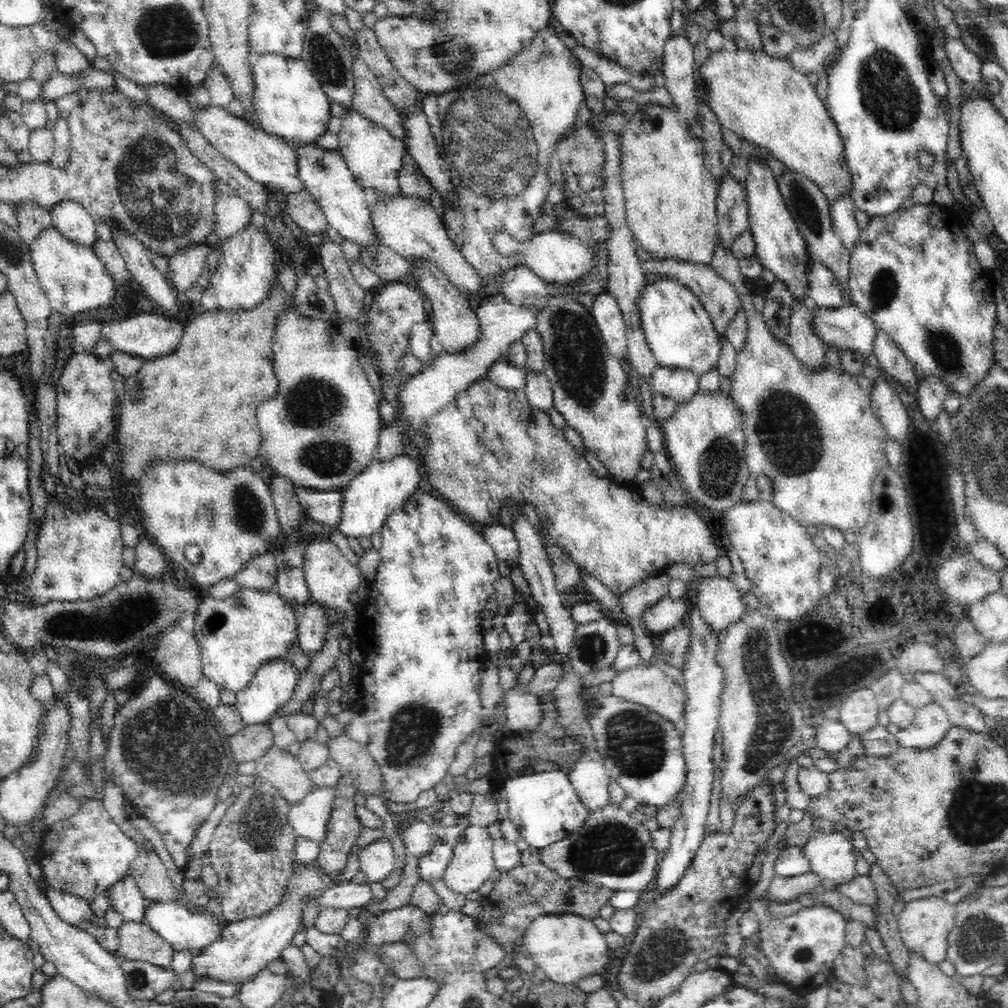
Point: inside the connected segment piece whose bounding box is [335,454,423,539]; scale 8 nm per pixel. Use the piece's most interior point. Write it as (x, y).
(367, 501)

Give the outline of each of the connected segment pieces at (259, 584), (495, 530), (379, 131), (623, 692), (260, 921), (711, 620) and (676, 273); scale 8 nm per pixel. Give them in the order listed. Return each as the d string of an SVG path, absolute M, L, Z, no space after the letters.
M271 551L252 558L246 566L233 576L234 582L242 589L257 591L275 590L279 566Z
M498 523L483 526L480 531L494 549L496 558L514 567L519 561L519 544L513 529Z
M346 107L346 112L341 116L341 132L337 136L338 151L360 186L367 191L385 191L386 194L400 191L398 170L402 166L402 156L406 153L404 140L394 137L385 127L364 118L351 107Z
M641 662L638 666L626 668L626 670L618 670L611 683L612 695L628 702L645 706L656 714L668 718L674 724L683 720L685 715L685 689L656 665Z
M299 864L293 882L289 885L290 894L286 894L281 905L266 913L264 917L227 923L226 928L222 929L221 937L200 956L191 959L195 980L218 981L218 984L234 985L236 990L240 990L246 982L256 978L262 969L266 969L272 960L279 960L282 950L292 944L298 922L303 920L302 900L314 900L317 895L336 884L340 884L340 881L330 879L321 869L311 870Z
M700 577L691 589L700 617L714 635L724 631L728 624L738 621L746 610L740 591L728 577Z
M642 259L642 269L644 269L644 276L647 281L653 283L656 279L672 279L678 285L686 287L690 292L694 293L698 302L702 303L704 309L708 311L708 315L712 319L715 330L723 335L730 326L732 319L735 319L738 311L744 311L744 304L742 304L742 296L738 296L738 292L734 290L732 284L720 277L712 269L706 265L695 265L692 262L682 261L668 261L666 259Z

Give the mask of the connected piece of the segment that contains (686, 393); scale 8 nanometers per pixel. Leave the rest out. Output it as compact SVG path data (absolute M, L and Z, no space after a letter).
M659 367L652 375L653 389L676 403L688 402L699 392L699 377L680 369Z

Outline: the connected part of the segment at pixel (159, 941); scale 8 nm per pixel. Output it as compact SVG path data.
M122 922L116 929L122 946L124 960L148 962L150 965L168 968L176 952L146 922Z

